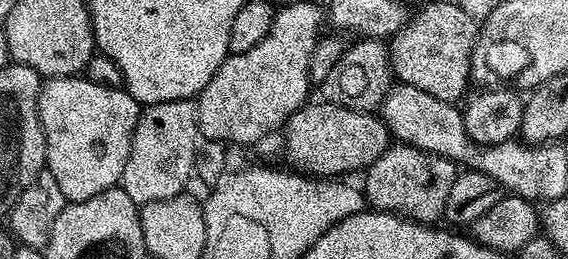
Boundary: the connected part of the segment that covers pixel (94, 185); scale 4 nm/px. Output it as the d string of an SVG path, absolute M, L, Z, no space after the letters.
M76 76L73 78L49 78L39 87L39 119L43 125L43 135L47 141L47 165L53 180L57 180L61 192L66 196L68 202L80 202L89 200L89 196L97 196L106 190L116 189L122 183L125 172L125 160L129 160L129 148L133 144L133 132L137 128L137 120L141 113L139 102L133 95L128 94L122 88L105 88L101 84L91 82L86 76Z

